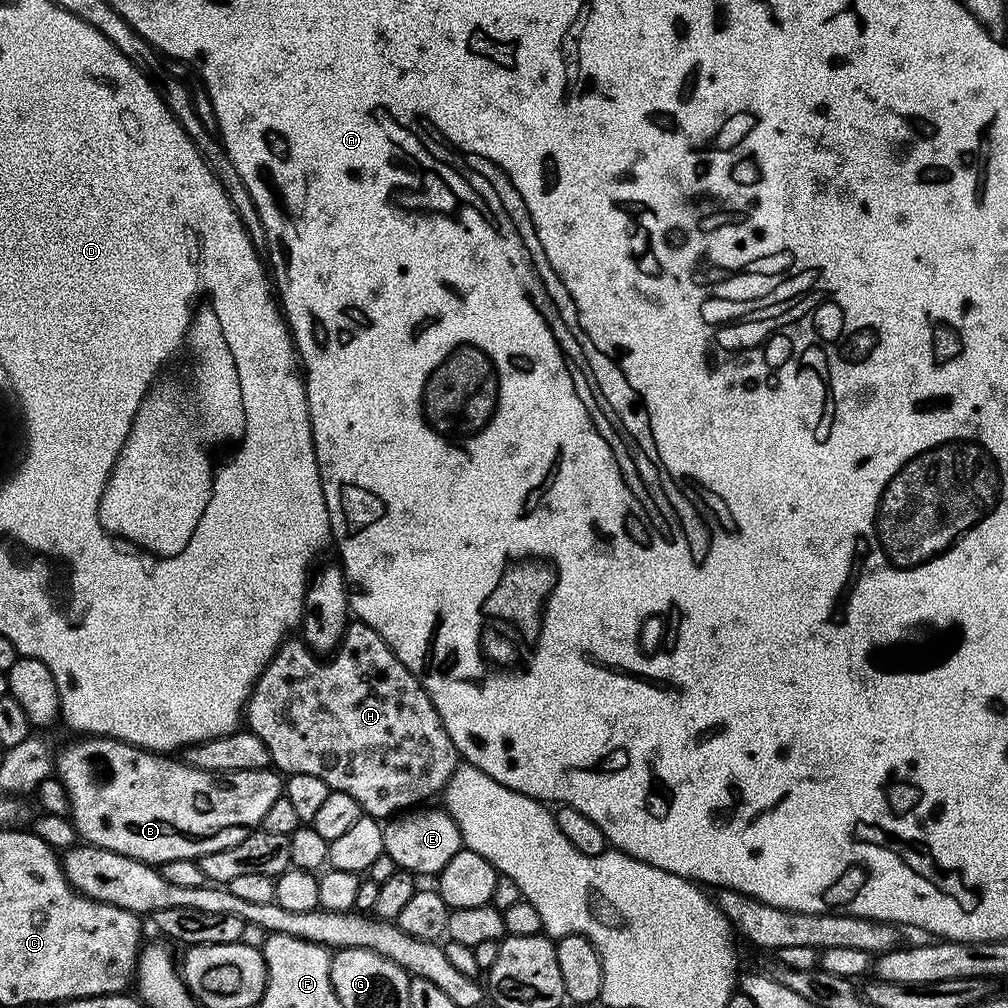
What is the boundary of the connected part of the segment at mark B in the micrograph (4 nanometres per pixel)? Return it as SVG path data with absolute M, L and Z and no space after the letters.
M117 740L115 744L104 744L104 768L100 768L100 784L80 784L80 788L72 788L72 792L76 792L76 796L66 798L67 803L72 807L70 819L76 826L79 839L87 842L91 847L105 848L153 866L162 866L166 862L174 862L175 860L199 861L200 857L214 854L218 850L227 850L230 846L245 840L250 833L257 831L263 825L260 823L267 818L268 811L275 806L276 799L279 796L281 799L282 776L279 771L259 768L258 770L242 770L241 772L207 772L206 770L191 768L190 765L179 759L176 761L167 760L168 758L167 755L157 754L152 750L135 748L132 744L127 744L121 740Z

